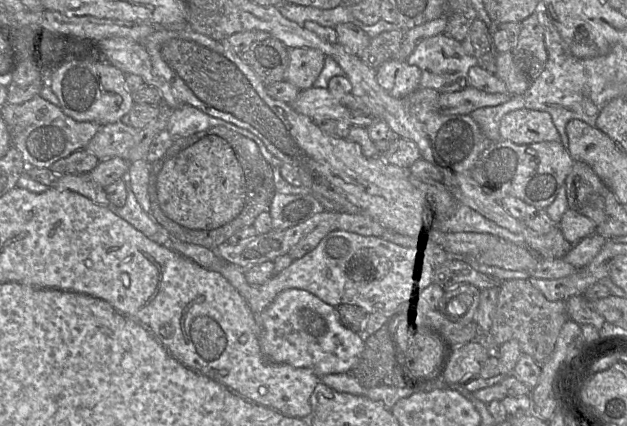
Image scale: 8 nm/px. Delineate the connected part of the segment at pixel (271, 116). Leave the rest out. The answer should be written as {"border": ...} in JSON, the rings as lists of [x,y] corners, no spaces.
{"border":[[[160,30],[144,40],[144,48],[155,70],[170,85],[176,98],[205,114],[253,133],[270,153],[298,173],[301,183],[312,194],[332,199],[343,208],[343,212],[367,216],[385,229],[405,237],[437,237],[443,231],[441,211],[411,184],[409,168],[390,164],[381,155],[366,157],[359,144],[324,133],[312,118],[296,112],[290,104],[269,96],[266,85],[252,68],[222,42],[193,30]]]}

